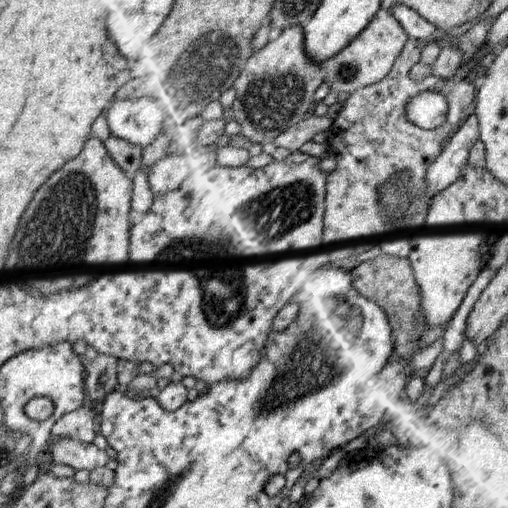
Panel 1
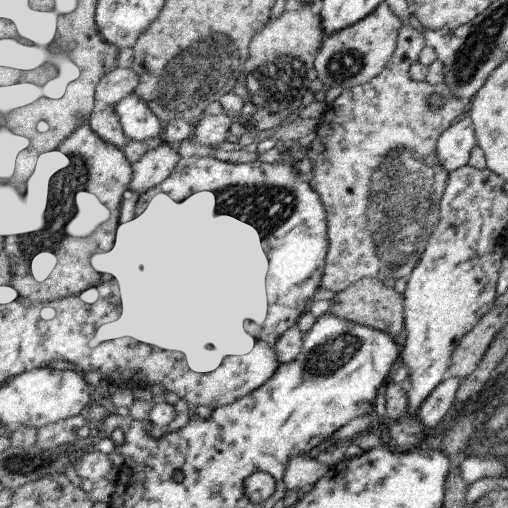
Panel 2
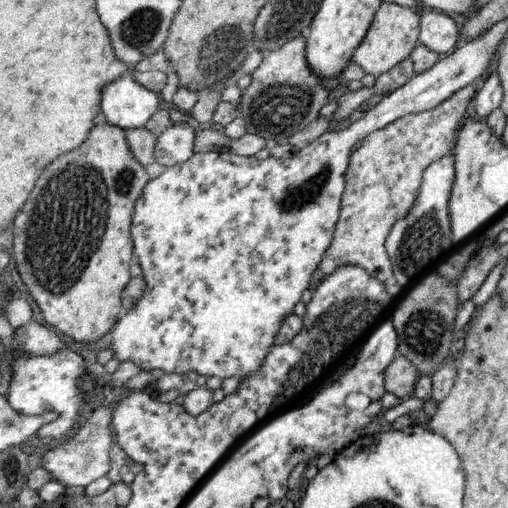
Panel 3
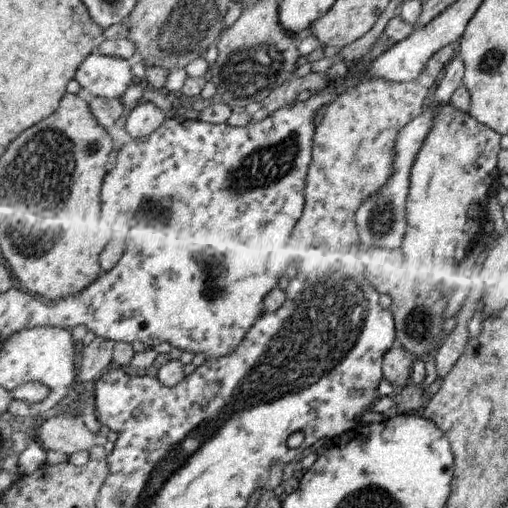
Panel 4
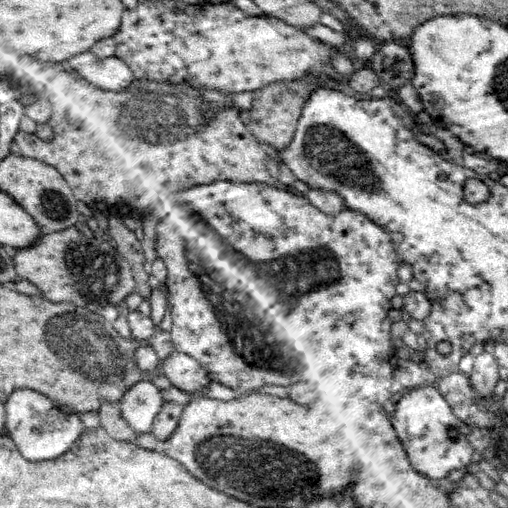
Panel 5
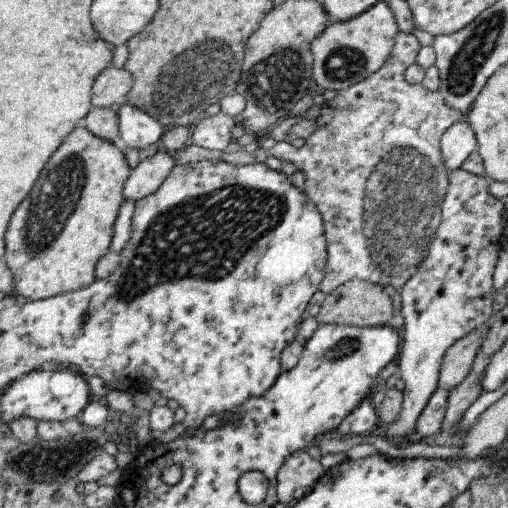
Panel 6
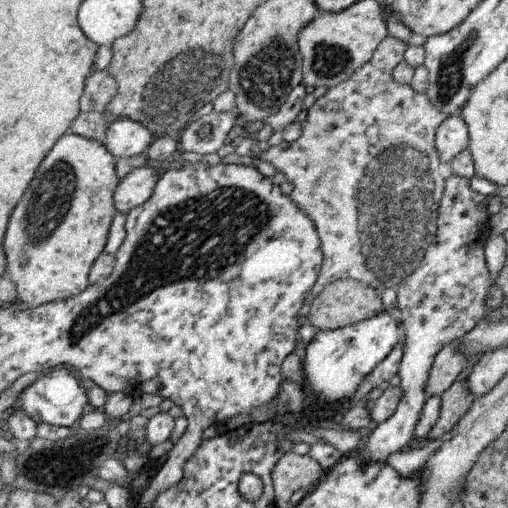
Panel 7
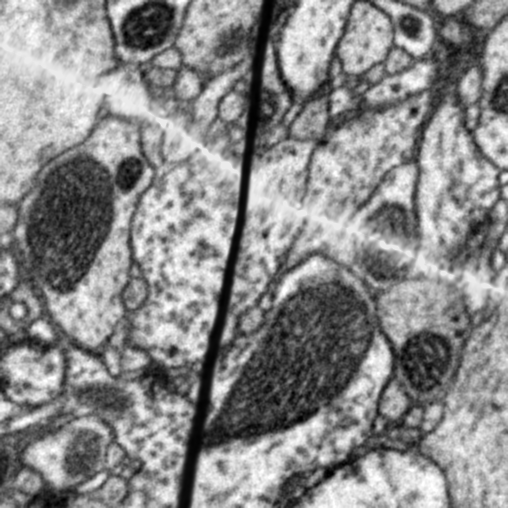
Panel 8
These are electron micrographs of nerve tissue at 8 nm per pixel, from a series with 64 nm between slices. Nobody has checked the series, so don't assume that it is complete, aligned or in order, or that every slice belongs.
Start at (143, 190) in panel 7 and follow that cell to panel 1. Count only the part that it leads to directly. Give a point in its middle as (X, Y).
(168, 175)

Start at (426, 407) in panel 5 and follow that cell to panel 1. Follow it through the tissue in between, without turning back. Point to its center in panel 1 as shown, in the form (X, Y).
(59, 373)

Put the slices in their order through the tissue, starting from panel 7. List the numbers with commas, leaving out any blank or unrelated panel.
7, 6, 2, 5, 1, 4, 3, 8

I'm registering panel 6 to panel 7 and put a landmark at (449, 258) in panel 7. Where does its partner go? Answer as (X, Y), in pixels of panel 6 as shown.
(452, 262)

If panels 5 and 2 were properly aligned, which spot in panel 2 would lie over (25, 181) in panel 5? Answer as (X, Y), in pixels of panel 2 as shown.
(376, 39)

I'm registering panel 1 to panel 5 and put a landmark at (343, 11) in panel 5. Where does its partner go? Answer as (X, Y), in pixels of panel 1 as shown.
(466, 377)

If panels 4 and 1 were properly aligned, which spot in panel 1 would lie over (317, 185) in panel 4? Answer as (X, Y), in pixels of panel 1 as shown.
(333, 230)

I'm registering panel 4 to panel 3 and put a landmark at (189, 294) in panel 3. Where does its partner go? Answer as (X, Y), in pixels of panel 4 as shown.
(169, 261)

